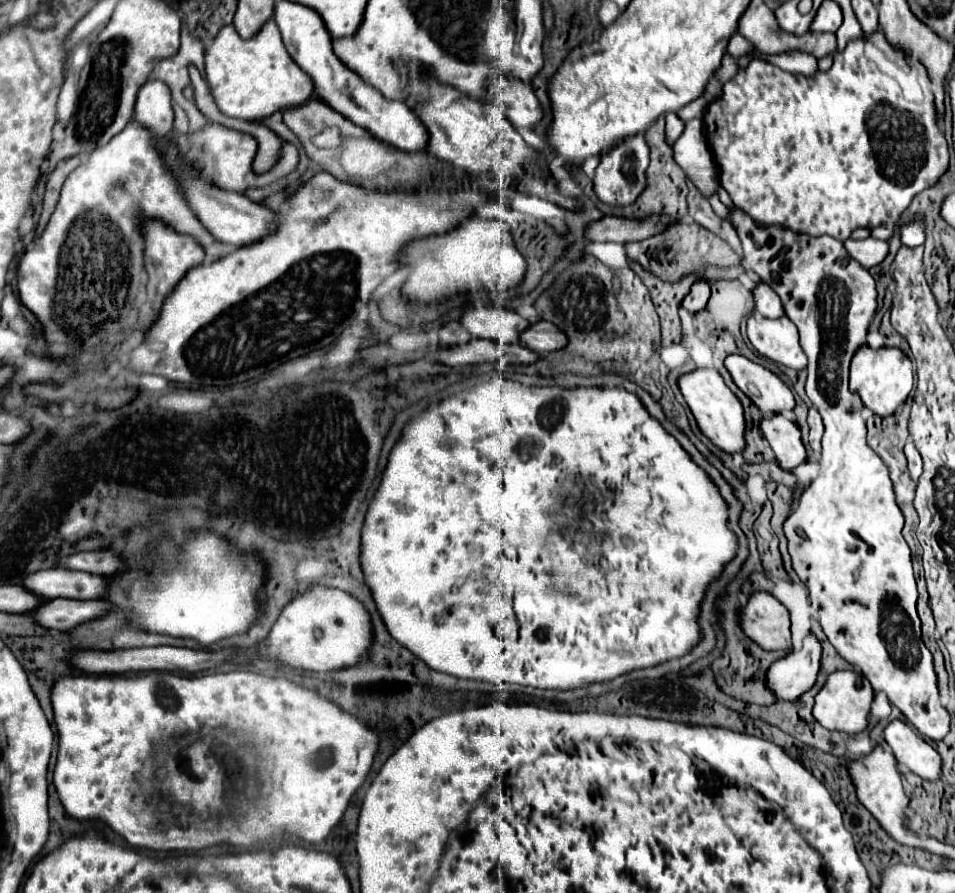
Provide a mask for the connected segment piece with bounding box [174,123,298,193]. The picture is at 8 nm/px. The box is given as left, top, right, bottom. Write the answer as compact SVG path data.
M208 123L208 127L204 127L198 133L182 135L182 133L174 131L174 141L180 143L180 147L182 147L180 153L186 159L194 161L198 165L198 169L210 181L214 181L222 189L230 189L230 191L238 191L238 193L242 193L248 187L270 185L272 181L288 175L296 167L296 163L298 163L298 149L292 143L282 143L280 145L280 157L278 157L276 165L270 171L258 175L258 173L252 171L252 161L254 161L254 157L258 153L258 141L256 141L256 137L214 123Z

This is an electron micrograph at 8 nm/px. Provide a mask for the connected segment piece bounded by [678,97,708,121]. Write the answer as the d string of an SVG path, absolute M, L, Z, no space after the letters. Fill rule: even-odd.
M700 97L698 101L688 103L688 105L678 113L678 117L680 117L680 119L684 119L684 121L690 121L690 119L694 119L694 117L702 117L702 115L704 115L706 105L708 105L708 101L706 101L704 97Z

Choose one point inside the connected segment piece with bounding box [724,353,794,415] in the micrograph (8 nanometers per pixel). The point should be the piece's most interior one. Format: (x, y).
(768, 392)

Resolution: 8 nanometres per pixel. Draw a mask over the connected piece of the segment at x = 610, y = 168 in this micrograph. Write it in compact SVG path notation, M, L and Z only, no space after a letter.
M634 135L634 139L622 141L596 167L596 173L594 173L594 193L598 195L598 199L602 203L606 203L610 207L628 207L628 205L632 205L638 199L638 195L642 195L642 191L646 189L646 169L648 169L648 163L650 163L648 147L646 147L646 141L644 141L642 135Z

